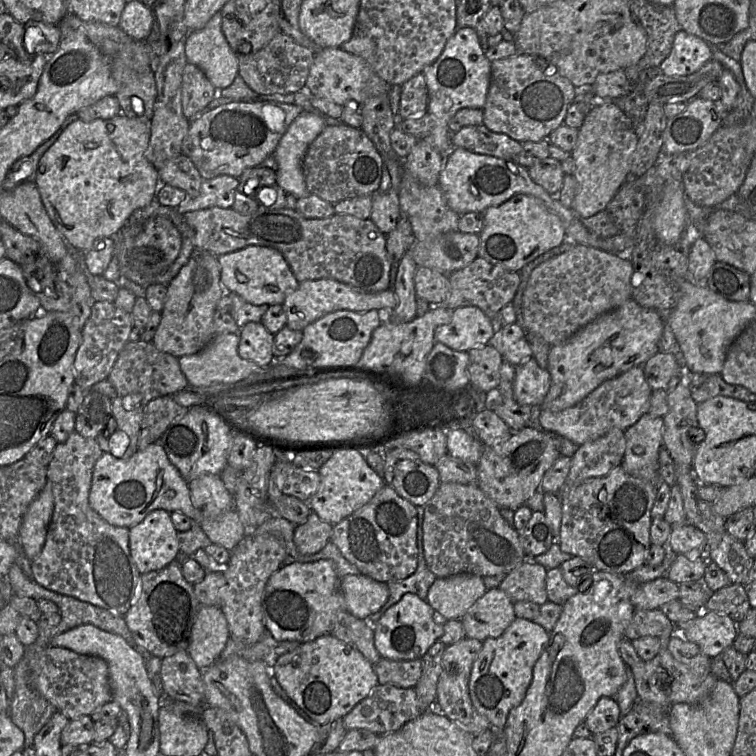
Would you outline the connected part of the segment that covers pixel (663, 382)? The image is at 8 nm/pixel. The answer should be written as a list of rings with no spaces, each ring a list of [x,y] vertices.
[[[657,353],[640,366],[643,367],[646,381],[653,391],[668,391],[671,379],[681,374],[681,366],[675,356],[669,353]]]

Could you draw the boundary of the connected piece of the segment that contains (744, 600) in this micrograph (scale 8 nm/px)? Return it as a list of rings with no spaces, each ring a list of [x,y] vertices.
[[[733,583],[710,592],[710,598],[704,606],[704,610],[725,614],[735,623],[743,621],[750,609],[746,587]]]

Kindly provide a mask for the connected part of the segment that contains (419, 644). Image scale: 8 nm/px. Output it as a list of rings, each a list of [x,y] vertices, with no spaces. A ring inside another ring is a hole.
[[[406,593],[373,623],[375,648],[382,658],[390,660],[421,659],[436,641],[440,641],[444,633],[444,622],[427,601],[414,593]]]

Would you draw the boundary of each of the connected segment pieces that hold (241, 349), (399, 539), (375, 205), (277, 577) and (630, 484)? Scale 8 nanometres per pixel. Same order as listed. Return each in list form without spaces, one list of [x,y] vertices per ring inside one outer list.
[[[249,322],[239,331],[238,354],[244,359],[260,367],[268,367],[273,359],[273,340],[264,325],[259,322]]]
[[[385,484],[366,505],[333,525],[331,541],[362,574],[388,584],[406,579],[416,571],[417,526],[416,506]]]
[[[394,190],[373,194],[370,219],[384,235],[396,227],[399,217],[399,199]]]
[[[333,561],[295,562],[274,572],[264,589],[262,610],[264,625],[277,641],[305,643],[331,633],[342,614],[348,612]]]
[[[621,465],[602,477],[589,478],[572,488],[563,487],[558,493],[562,507],[560,549],[572,556],[582,558],[598,571],[626,574],[645,565],[650,549],[651,511],[659,484],[629,475]]]

